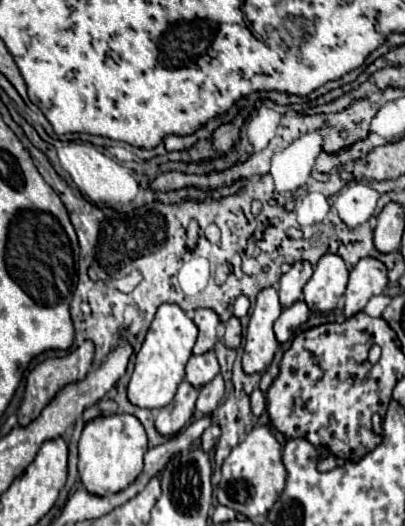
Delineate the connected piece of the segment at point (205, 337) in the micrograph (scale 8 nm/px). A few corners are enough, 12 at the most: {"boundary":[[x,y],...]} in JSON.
{"boundary":[[198,308],[194,324],[198,340],[194,354],[204,354],[216,344],[220,318],[210,308]]}

